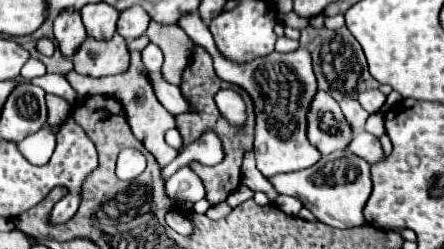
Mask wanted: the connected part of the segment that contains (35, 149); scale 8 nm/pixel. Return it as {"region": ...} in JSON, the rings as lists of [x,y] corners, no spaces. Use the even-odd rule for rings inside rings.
{"region":[[[44,126],[36,134],[30,134],[28,138],[24,138],[18,144],[18,150],[20,150],[20,154],[24,154],[24,158],[28,162],[32,162],[36,166],[42,166],[50,160],[52,152],[54,152],[54,146],[56,146],[56,140],[54,140],[52,128]]]}

